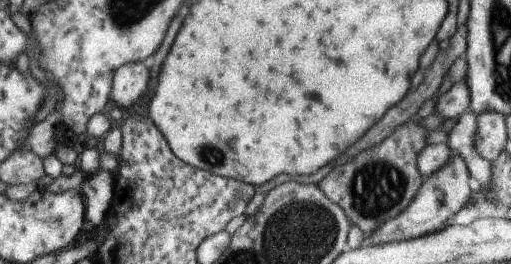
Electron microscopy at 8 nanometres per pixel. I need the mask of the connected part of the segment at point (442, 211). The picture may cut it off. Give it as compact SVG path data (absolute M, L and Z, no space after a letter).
M459 155L448 157L448 161L434 173L422 177L421 185L414 195L412 202L394 219L378 225L369 236L364 236L364 244L378 245L378 243L388 243L388 241L405 241L415 239L425 234L440 232L446 221L467 207L470 199L470 189L468 187L469 173L465 163Z

